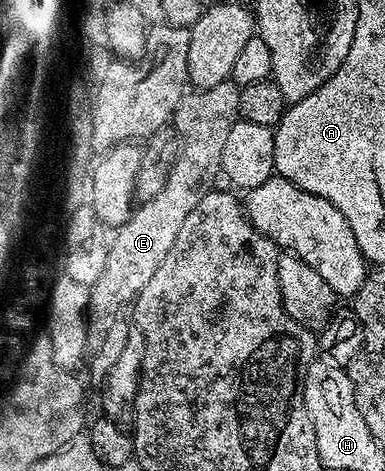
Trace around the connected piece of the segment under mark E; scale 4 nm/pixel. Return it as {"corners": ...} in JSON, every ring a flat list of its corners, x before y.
{"corners":[[228,79,219,82,219,86,190,91,182,98,171,124,178,137,185,136,185,141,182,144,180,141,166,185,155,198,134,207,128,222,116,231,109,246,107,267,99,282,89,289,89,309,85,312,85,321,90,349,103,346,103,338,107,338,111,326,123,319,143,286,151,282,151,274,159,270,159,262,163,262,171,246,175,246,175,234,179,234,183,222,187,222,187,214,195,210,195,206,199,206,201,199,214,187,213,179,222,175,223,146,231,126,239,119,240,93,241,89]]}

